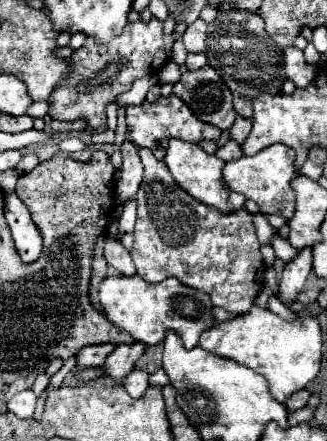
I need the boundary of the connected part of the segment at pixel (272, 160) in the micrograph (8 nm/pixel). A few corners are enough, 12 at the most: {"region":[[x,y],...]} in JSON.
{"region":[[273,144],[227,162],[223,178],[263,214],[289,220],[297,154]]}

